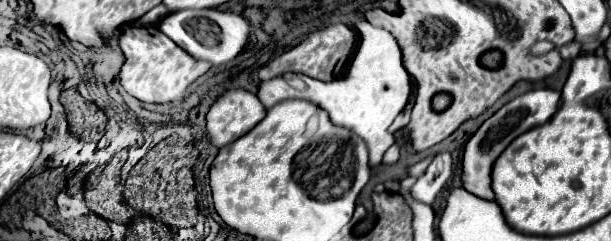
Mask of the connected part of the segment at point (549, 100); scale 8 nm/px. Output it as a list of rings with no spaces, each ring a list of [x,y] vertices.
[[[543,88],[543,90],[529,90],[523,96],[513,98],[511,102],[507,102],[505,106],[501,106],[491,118],[487,118],[479,130],[471,136],[471,140],[465,144],[463,150],[463,172],[461,172],[461,184],[467,192],[475,194],[477,198],[483,200],[495,200],[493,188],[491,188],[491,170],[495,160],[503,154],[503,150],[521,134],[525,134],[527,130],[545,124],[547,120],[551,120],[551,116],[557,112],[557,104],[559,104],[559,92]]]

